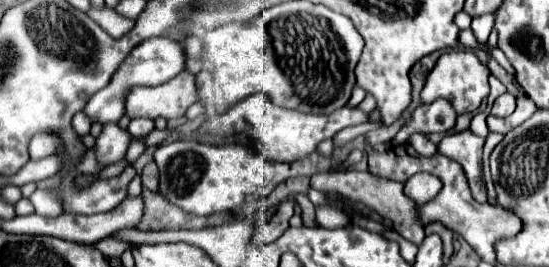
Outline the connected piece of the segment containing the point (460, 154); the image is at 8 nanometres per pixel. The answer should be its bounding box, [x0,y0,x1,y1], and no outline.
[439,131,487,203]

